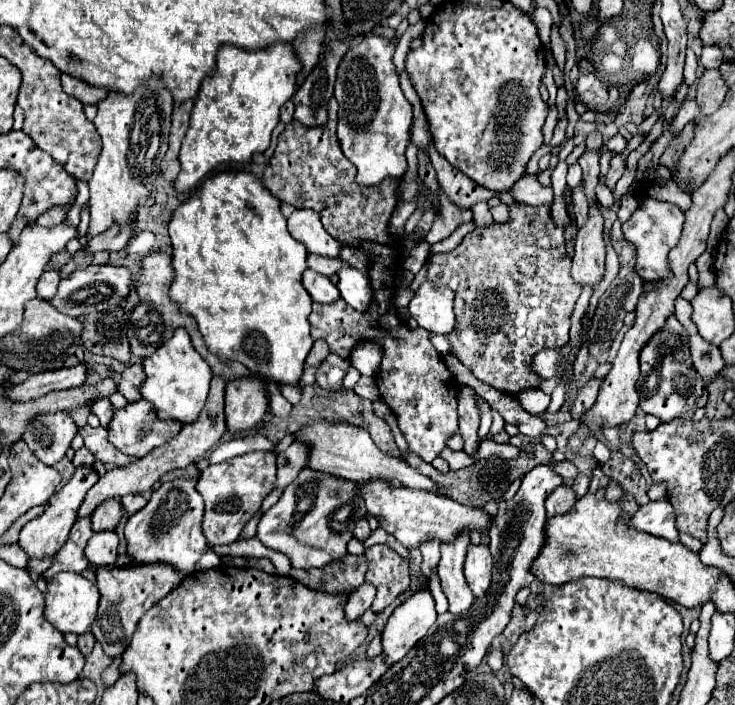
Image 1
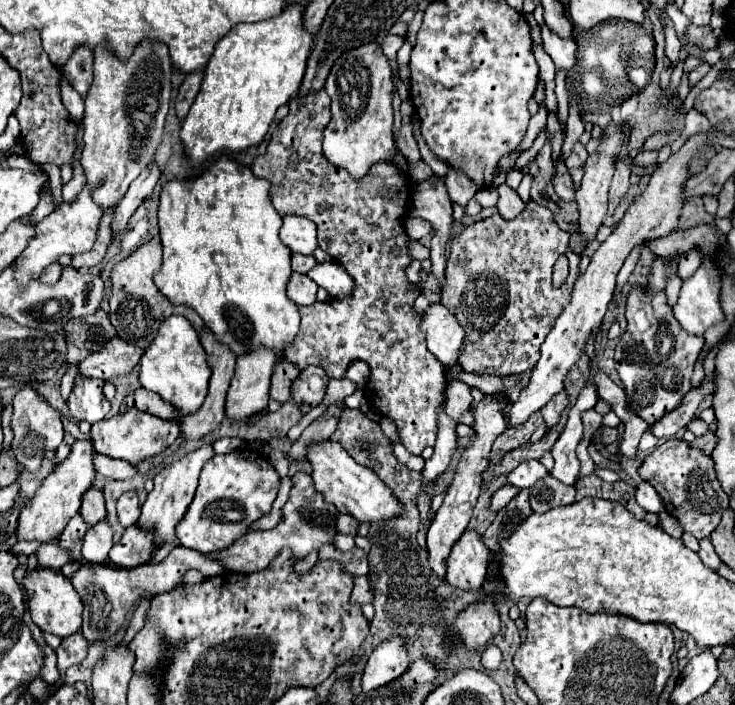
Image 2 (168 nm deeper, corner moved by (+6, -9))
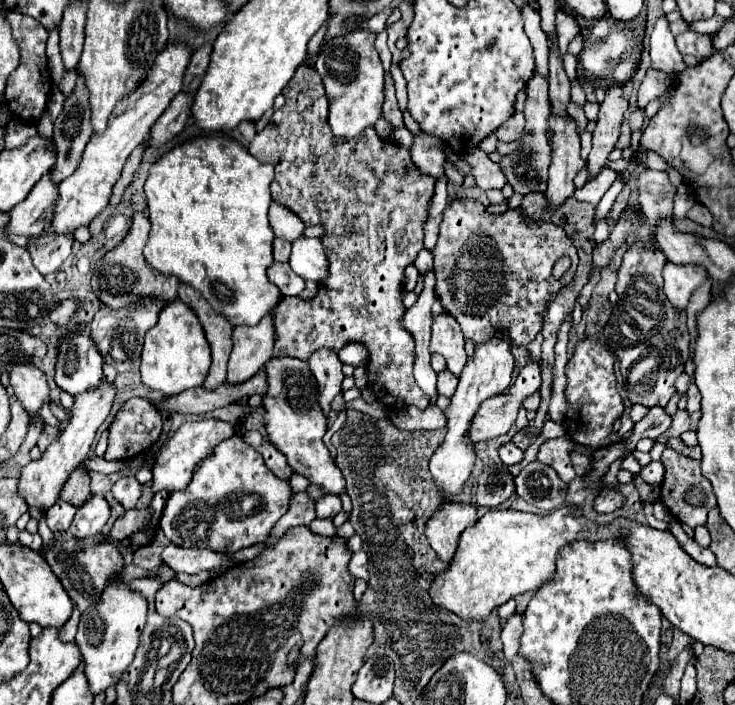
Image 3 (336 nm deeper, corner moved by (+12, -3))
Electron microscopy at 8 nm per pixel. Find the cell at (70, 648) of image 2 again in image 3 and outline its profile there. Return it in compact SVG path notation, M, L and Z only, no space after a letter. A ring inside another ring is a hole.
M74 610L72 612L72 616L70 616L70 620L60 628L60 640L62 642L74 642L74 638L76 638L76 632L78 632L78 620L80 620L80 612L78 610Z

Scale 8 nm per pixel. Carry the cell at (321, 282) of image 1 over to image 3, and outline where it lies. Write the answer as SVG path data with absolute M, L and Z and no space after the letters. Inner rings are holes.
M274 262L268 268L268 278L280 288L284 296L298 296L304 290L304 280L286 262Z

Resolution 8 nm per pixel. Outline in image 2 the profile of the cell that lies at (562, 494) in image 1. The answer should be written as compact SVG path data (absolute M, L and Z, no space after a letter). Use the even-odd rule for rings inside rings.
M548 474L546 478L538 480L530 488L530 506L532 506L534 512L544 514L552 508L572 504L574 496L576 496L574 486L566 486L560 480L556 480L552 474Z

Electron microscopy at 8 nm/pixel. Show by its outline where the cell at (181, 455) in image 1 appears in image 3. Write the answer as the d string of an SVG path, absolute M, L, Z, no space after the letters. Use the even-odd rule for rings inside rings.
M180 284L180 296L184 304L192 306L196 312L204 332L206 340L212 350L212 366L208 372L208 378L204 380L206 390L216 390L226 380L226 368L228 368L228 356L232 350L232 324L224 320L224 316L216 316L212 308L208 308L208 302L194 290L188 288L188 284Z

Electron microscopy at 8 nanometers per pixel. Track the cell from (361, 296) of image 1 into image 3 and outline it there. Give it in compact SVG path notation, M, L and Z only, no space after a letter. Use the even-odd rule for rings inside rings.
M300 238L300 240L296 240L292 244L290 266L304 280L324 282L330 276L330 272L328 272L330 264L328 264L328 258L326 258L324 248L322 248L318 238Z

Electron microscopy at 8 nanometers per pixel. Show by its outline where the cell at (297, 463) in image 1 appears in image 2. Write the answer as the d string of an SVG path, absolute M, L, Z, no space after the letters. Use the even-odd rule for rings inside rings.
M338 402L338 404L330 404L326 408L326 412L316 418L304 432L302 436L292 444L292 450L290 450L290 456L292 458L306 458L306 448L314 442L322 442L322 440L328 440L336 426L338 426L338 414L342 414L344 410L344 402Z

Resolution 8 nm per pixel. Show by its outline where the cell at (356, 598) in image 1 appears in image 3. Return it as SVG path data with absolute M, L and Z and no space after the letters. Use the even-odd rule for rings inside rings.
M360 550L356 554L352 554L352 560L350 560L350 574L356 578L356 580L368 580L368 570L366 570L366 564L368 564L368 558L366 554Z

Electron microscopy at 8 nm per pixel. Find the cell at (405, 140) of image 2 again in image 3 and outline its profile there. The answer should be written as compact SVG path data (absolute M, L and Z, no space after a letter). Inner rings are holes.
M386 74L386 100L384 100L384 114L386 122L396 130L396 128L402 128L404 126L404 120L402 120L402 112L396 104L396 96L394 96L394 82L392 78Z

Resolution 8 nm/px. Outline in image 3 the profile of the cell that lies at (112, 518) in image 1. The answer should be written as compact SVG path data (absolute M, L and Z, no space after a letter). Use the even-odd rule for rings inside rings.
M80 466L78 472L72 472L72 476L66 480L66 484L60 492L60 498L74 506L82 506L88 500L88 496L92 496L90 476L88 476L88 470Z

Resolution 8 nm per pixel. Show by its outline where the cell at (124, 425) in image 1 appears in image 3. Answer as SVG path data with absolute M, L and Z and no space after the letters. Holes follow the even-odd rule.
M130 398L110 426L106 460L130 460L150 448L162 434L162 416L146 398Z

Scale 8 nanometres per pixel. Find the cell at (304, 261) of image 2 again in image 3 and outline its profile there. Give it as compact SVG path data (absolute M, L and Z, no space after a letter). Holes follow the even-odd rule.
M280 238L274 240L274 260L276 260L276 262L288 262L290 250L292 250L292 244L290 244L290 242L280 240Z

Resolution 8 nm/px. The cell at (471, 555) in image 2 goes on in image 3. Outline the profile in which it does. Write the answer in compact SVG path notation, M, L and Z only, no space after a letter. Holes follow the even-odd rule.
M448 504L448 508L436 510L428 522L426 522L426 536L434 552L444 564L450 564L456 548L460 534L478 522L476 508L472 504Z

